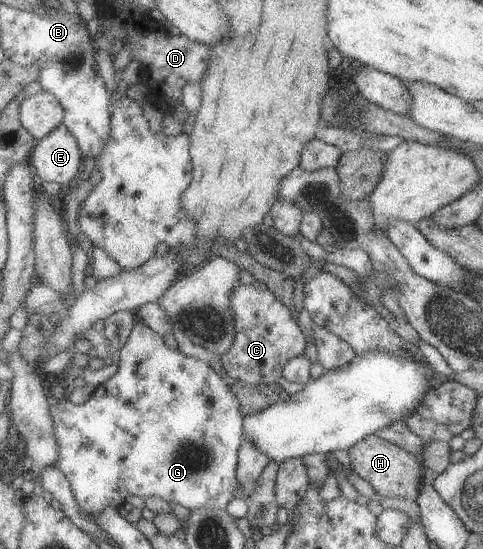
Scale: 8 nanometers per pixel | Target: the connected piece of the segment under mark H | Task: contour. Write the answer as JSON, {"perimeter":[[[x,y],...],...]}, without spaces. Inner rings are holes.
{"perimeter":[[[375,433],[365,436],[363,440],[353,444],[348,449],[348,454],[350,456],[350,468],[363,480],[367,480],[375,492],[382,497],[416,500],[419,496],[421,480],[428,473],[422,463],[422,458],[405,452],[403,448],[379,438]]]}

